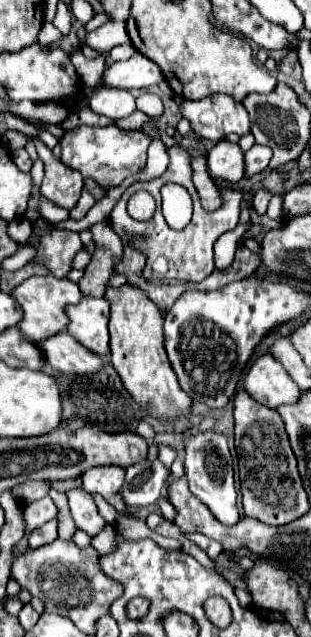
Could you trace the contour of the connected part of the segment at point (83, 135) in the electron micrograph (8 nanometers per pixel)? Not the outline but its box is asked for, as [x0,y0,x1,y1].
[60,125,152,191]

